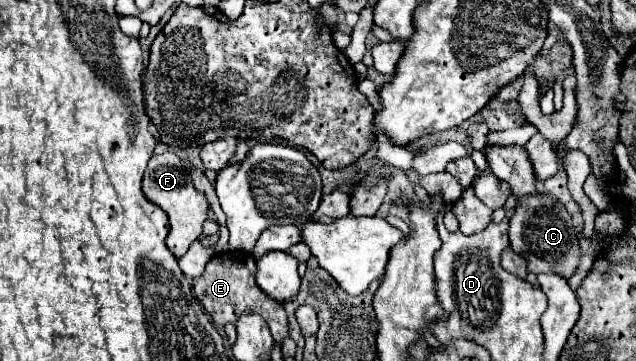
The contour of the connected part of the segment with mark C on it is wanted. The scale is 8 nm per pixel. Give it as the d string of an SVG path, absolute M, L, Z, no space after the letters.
M550 194L522 196L522 200L518 200L514 216L510 218L508 236L512 250L526 258L530 272L534 274L554 272L560 274L562 278L570 278L574 274L580 260L574 224L568 210L560 202L556 202Z

